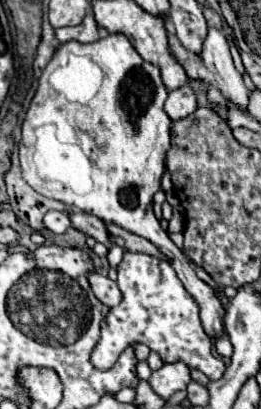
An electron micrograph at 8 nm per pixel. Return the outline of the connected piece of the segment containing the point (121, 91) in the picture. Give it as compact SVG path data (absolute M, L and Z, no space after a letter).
M121 33L103 35L95 43L67 41L57 47L53 59L45 67L35 97L27 109L23 121L23 135L19 143L19 161L23 179L41 195L63 201L83 213L95 215L105 223L115 223L147 241L151 241L171 263L185 289L199 301L201 321L209 337L219 339L223 335L225 309L207 283L203 283L185 253L169 239L159 227L153 215L153 195L161 189L161 177L165 173L165 153L169 149L171 119L163 113L163 101L167 89L159 77L155 65L145 63L133 45Z

